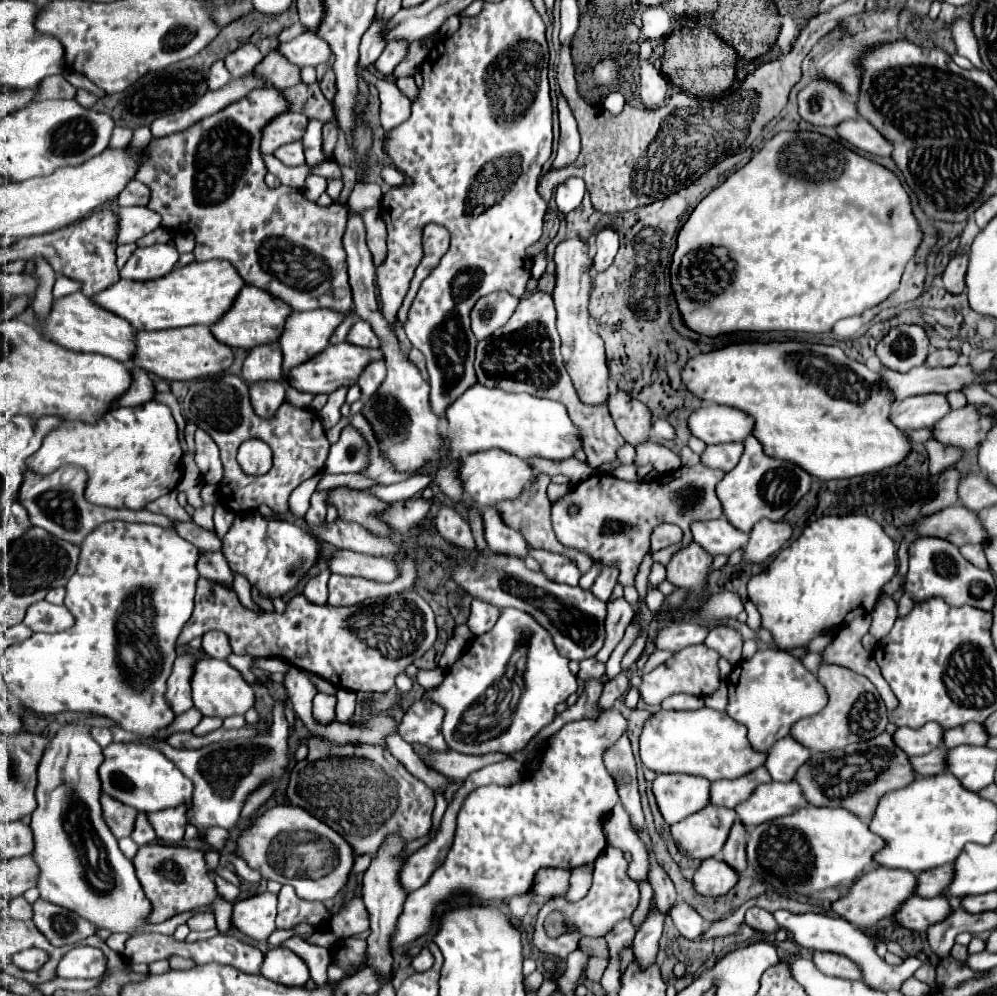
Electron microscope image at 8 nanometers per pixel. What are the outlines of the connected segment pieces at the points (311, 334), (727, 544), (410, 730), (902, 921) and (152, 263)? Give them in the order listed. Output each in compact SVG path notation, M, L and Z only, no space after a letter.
M312 310L312 312L292 312L286 322L286 330L280 338L284 366L282 366L282 382L288 384L288 370L308 362L318 356L336 330L336 326L344 320L344 314L332 310Z
M726 518L694 522L692 536L694 542L698 542L710 556L718 556L718 554L730 556L734 550L746 546L748 542L748 534L730 526Z
M416 700L402 716L398 734L408 744L422 744L428 750L450 750L442 738L444 710L432 702Z
M912 896L900 906L894 920L900 926L910 928L914 932L926 932L928 926L932 926L934 922L942 922L942 918L946 918L946 914L950 914L950 910L952 908L950 908L948 900L942 896L938 896L938 898Z
M154 244L148 248L138 248L126 266L120 270L120 276L126 280L156 280L174 270L178 262L178 252L170 244Z

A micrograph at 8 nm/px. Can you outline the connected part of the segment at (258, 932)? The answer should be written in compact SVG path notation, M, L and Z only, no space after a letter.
M260 892L246 900L234 902L232 926L254 940L266 940L270 932L276 928L276 904L278 898L270 892Z

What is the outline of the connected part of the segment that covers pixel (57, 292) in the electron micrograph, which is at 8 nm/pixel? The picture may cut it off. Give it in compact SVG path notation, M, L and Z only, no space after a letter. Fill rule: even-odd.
M58 276L56 282L54 282L54 290L52 290L54 300L64 298L64 296L68 296L68 294L72 294L72 292L80 292L80 286L82 286L82 284L76 282L76 280L72 280L72 278Z

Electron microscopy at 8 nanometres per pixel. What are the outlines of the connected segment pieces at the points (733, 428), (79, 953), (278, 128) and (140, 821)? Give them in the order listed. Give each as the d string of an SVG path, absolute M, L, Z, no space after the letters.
M706 404L688 418L692 434L706 444L744 442L752 436L754 418L744 410L720 404Z
M76 946L64 954L56 968L58 978L100 978L106 970L106 956L100 948Z
M284 112L278 118L272 118L262 130L260 150L264 154L272 154L276 148L300 140L306 130L306 124L308 118L298 112Z
M140 814L138 818L136 818L136 824L134 824L134 832L132 832L132 836L130 836L138 846L144 846L144 844L150 844L154 838L156 838L156 834L154 834L154 828L150 826L150 822L148 822L148 818L146 818L146 814Z

